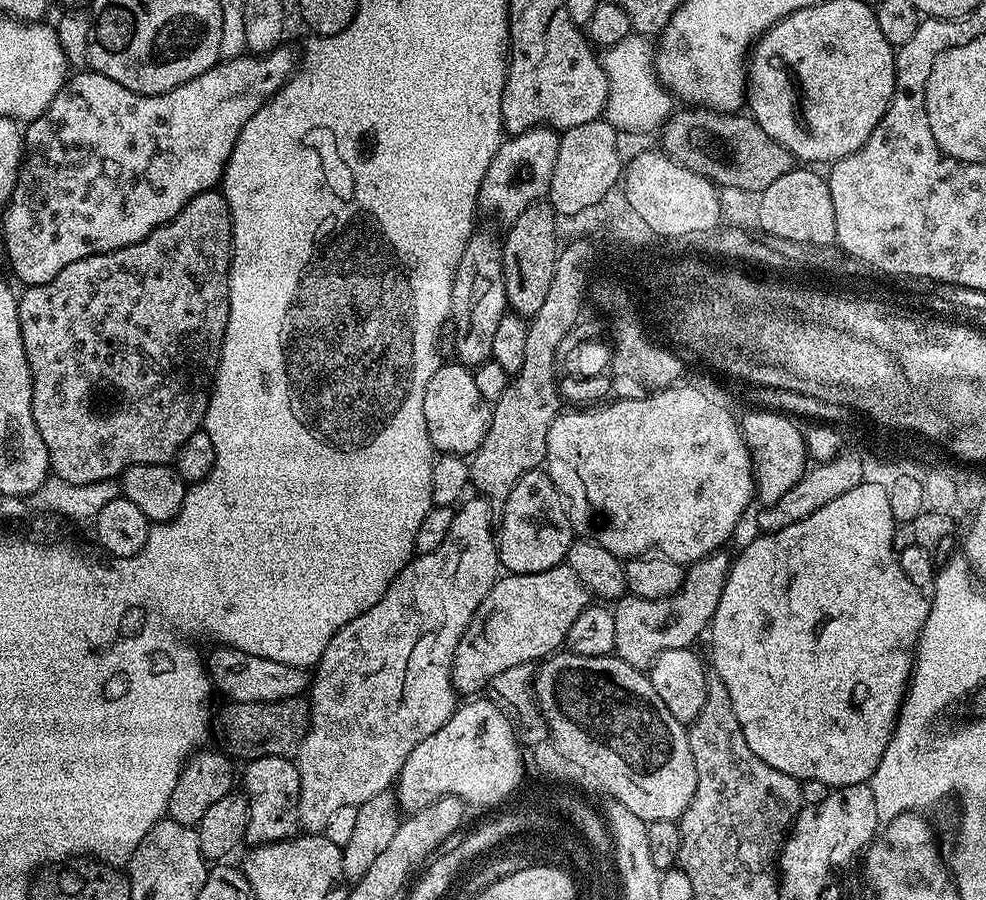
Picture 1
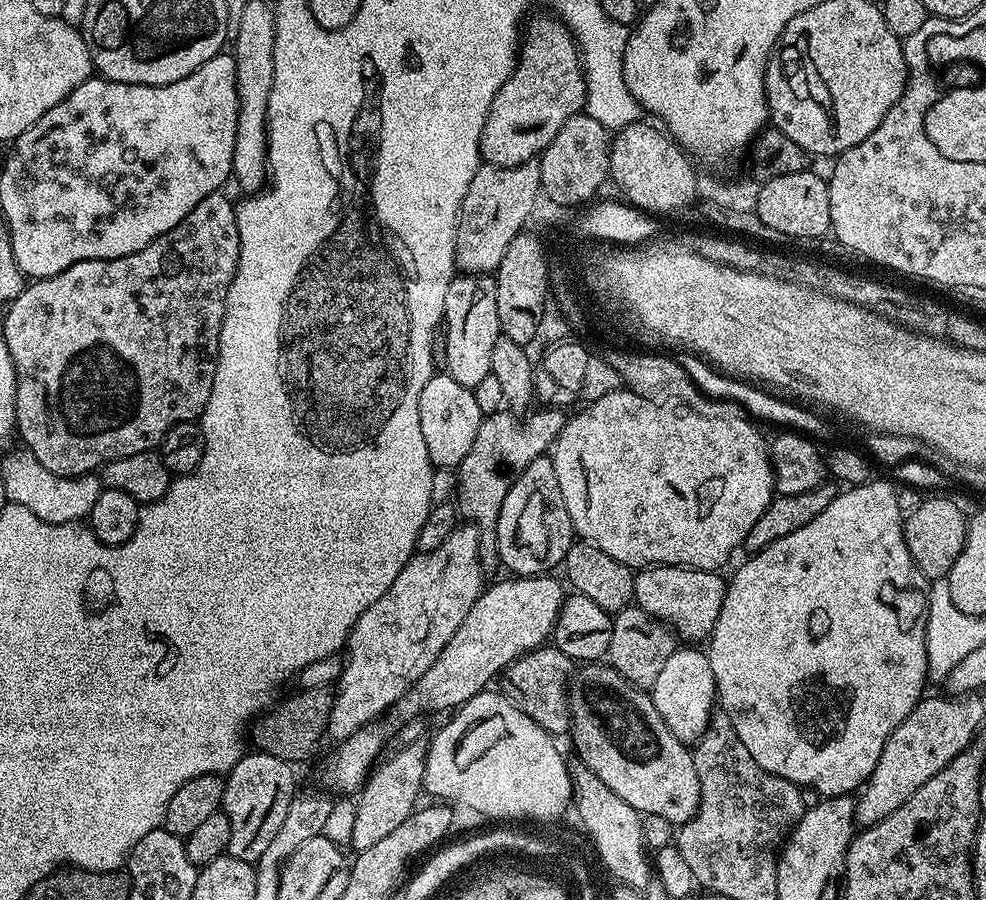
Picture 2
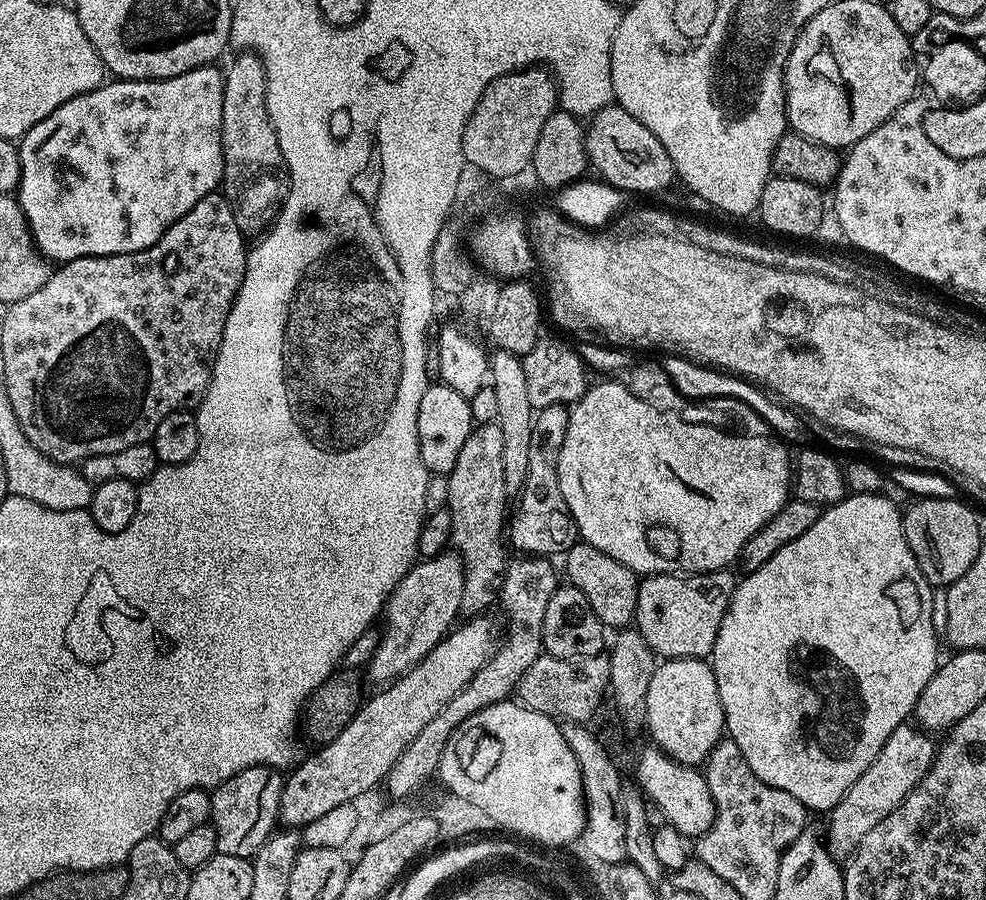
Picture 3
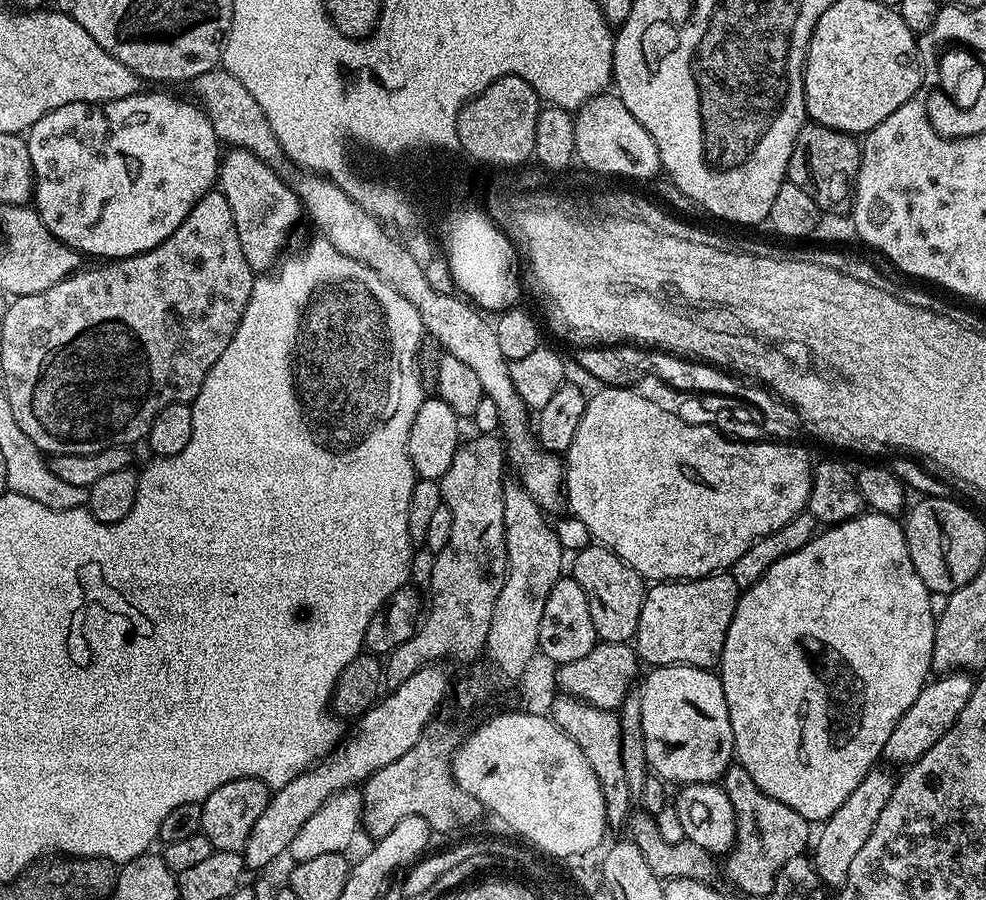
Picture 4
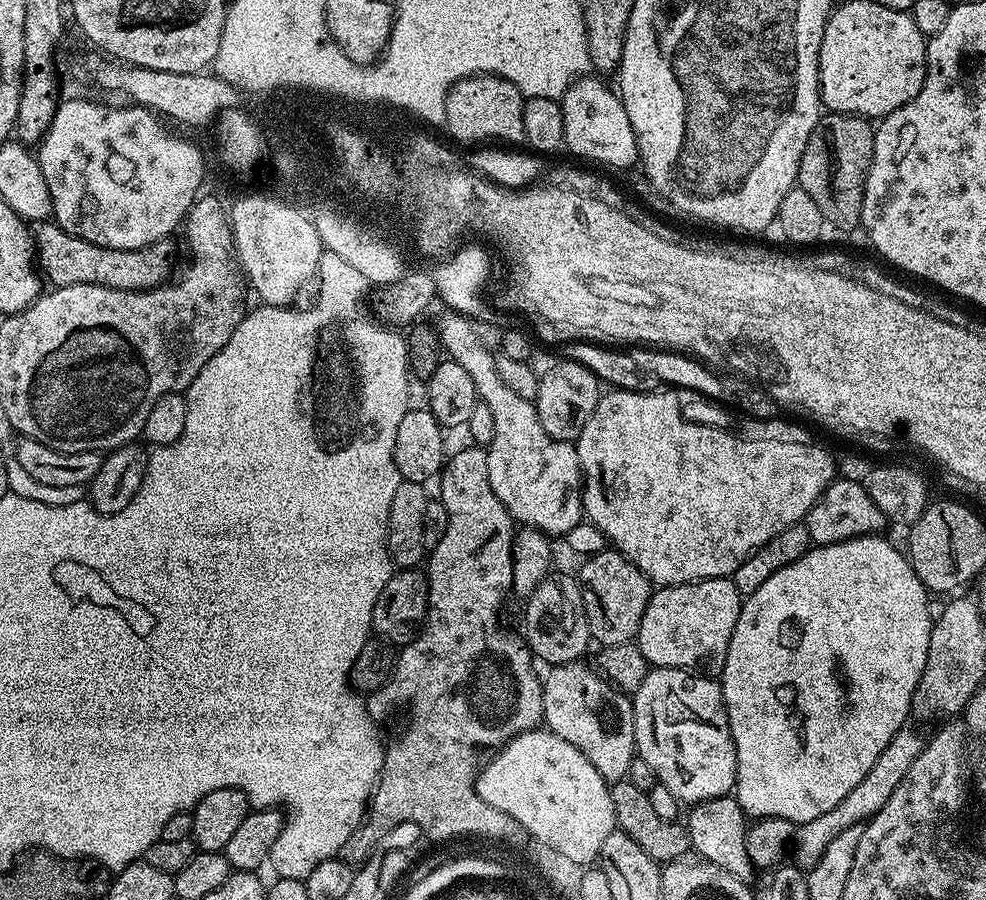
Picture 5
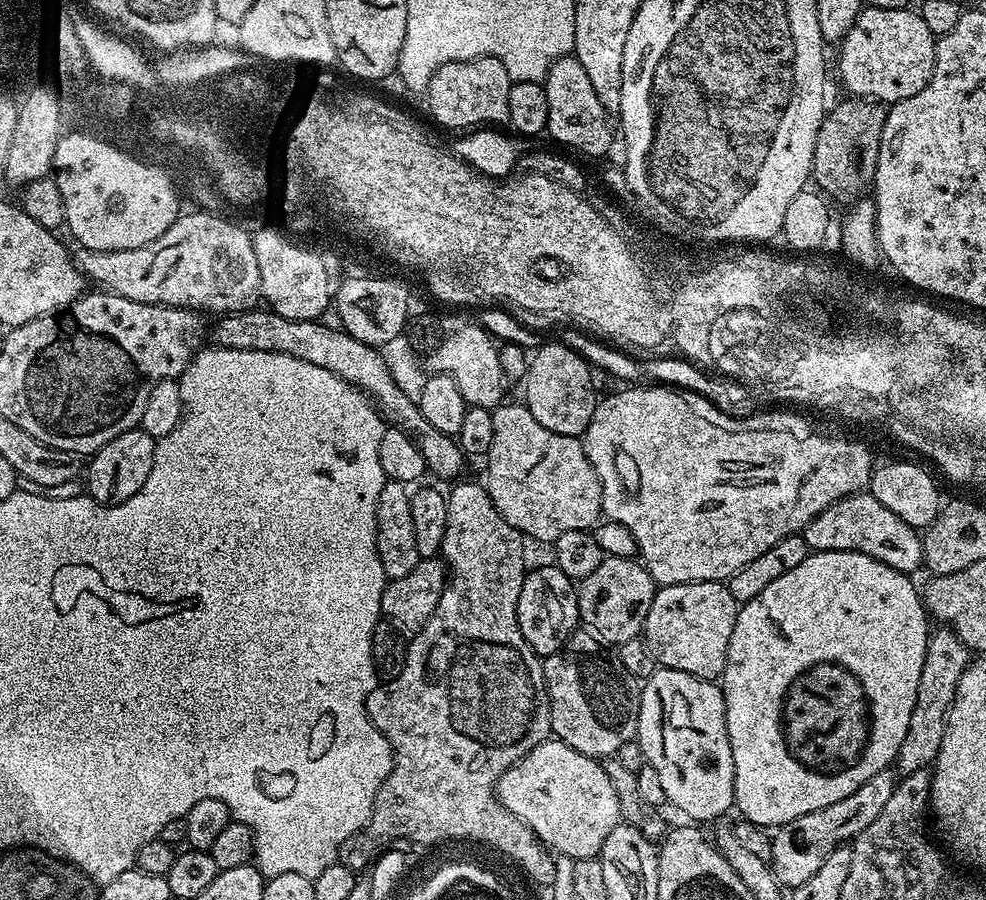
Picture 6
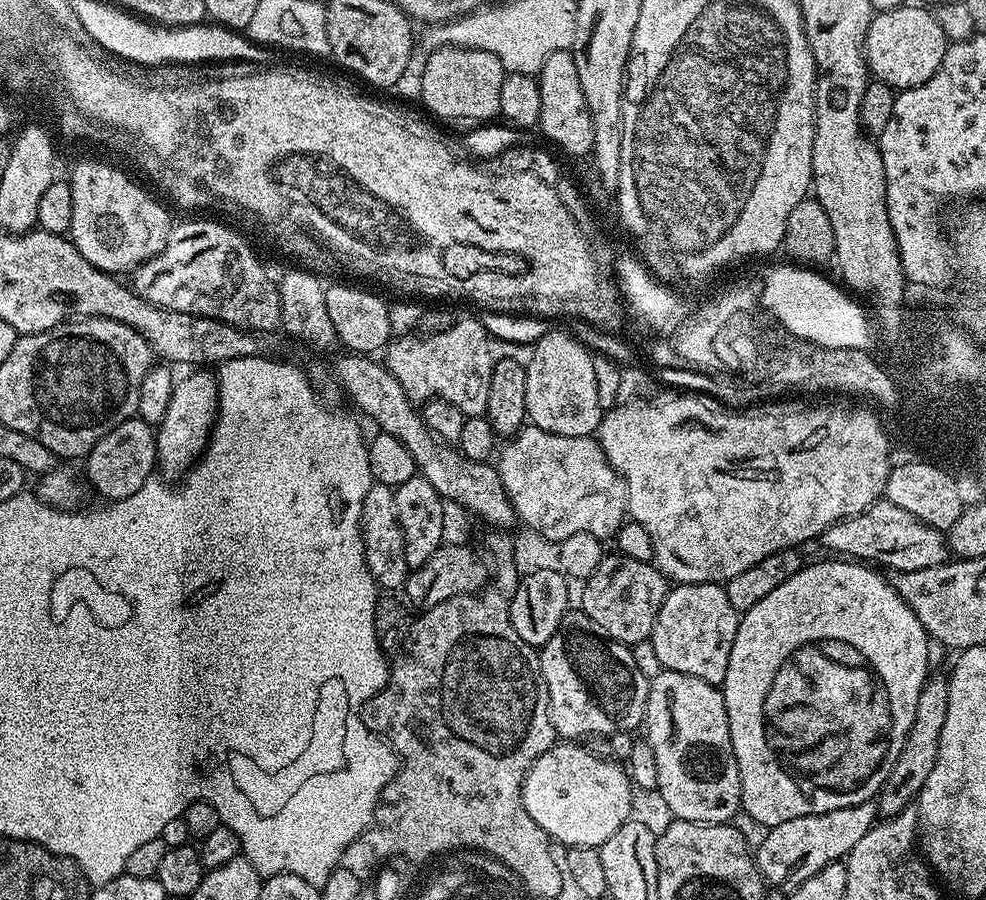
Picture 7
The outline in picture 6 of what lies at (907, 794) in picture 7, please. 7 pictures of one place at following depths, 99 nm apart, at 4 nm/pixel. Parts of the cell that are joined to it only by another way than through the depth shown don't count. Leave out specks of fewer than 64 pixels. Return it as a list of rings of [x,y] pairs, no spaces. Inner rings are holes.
[[[951,630],[940,631],[944,632],[933,631],[928,637],[922,678],[918,678],[918,698],[914,702],[914,714],[910,714],[906,738],[902,738],[902,746],[896,755],[895,767],[904,774],[923,772],[935,765],[936,755],[942,746],[942,734],[946,730],[948,711],[958,690],[958,678],[962,678],[970,663],[970,649]]]

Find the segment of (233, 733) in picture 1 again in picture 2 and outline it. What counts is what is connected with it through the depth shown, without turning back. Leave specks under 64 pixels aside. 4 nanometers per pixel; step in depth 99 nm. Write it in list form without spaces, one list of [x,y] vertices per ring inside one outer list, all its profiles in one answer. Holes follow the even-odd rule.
[[[305,688],[297,693],[297,696],[282,701],[280,705],[277,703],[276,712],[268,710],[255,717],[250,728],[251,743],[253,740],[259,751],[269,752],[289,762],[306,759],[319,746],[320,739],[325,739],[334,699],[327,688]]]

